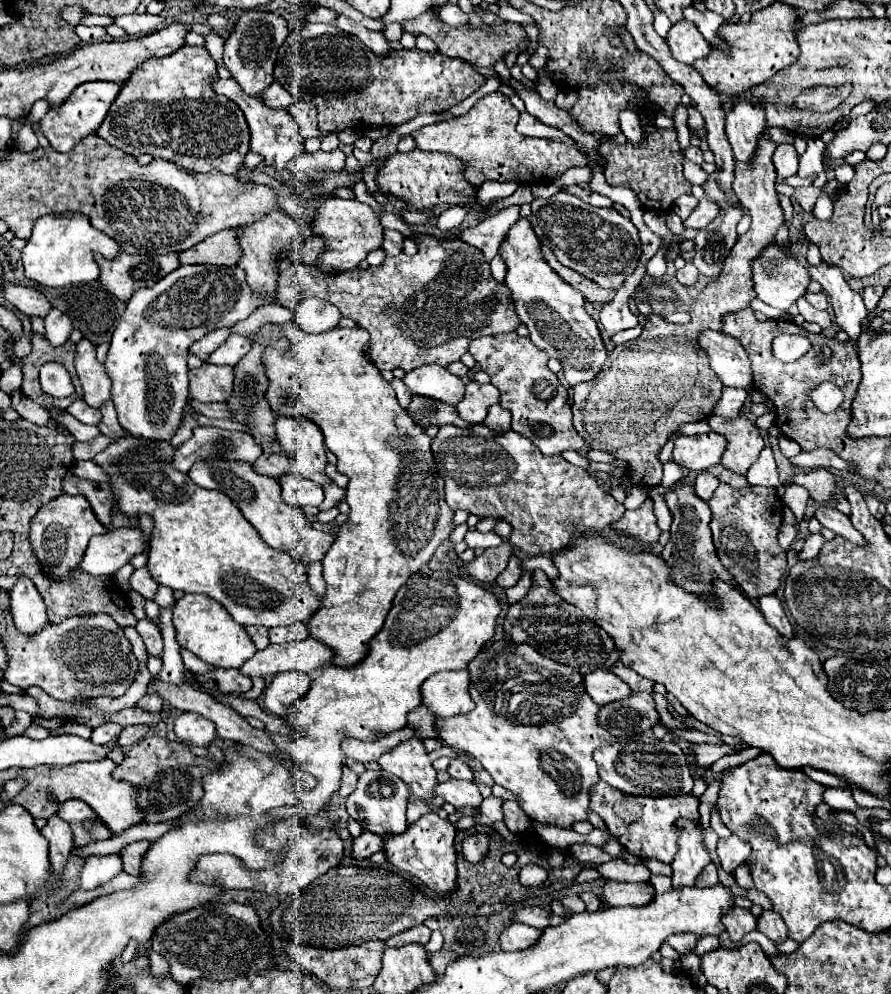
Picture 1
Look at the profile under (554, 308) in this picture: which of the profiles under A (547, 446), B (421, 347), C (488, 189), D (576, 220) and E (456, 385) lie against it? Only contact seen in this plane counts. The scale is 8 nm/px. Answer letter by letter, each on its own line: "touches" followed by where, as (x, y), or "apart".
A: touches (538, 348)
B: touches (513, 303)
C: apart
D: touches (535, 231)
E: apart

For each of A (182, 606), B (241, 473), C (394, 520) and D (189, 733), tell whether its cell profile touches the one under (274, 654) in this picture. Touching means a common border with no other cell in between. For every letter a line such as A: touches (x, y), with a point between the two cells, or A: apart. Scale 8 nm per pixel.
A: touches (249, 659)
B: apart
C: touches (325, 644)
D: apart

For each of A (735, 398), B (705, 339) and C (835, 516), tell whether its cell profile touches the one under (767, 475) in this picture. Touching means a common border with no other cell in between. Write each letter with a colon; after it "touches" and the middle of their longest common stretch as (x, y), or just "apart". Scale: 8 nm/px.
A: apart
B: apart
C: apart

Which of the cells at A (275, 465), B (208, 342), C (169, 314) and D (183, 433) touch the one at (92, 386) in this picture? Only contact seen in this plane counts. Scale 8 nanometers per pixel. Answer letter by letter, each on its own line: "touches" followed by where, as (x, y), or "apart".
A: apart
B: apart
C: touches (110, 380)
D: apart

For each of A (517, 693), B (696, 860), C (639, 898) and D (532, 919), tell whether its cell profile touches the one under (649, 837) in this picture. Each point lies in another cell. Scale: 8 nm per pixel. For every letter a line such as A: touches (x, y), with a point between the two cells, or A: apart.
A: touches (590, 793)
B: touches (679, 835)
C: apart
D: apart

